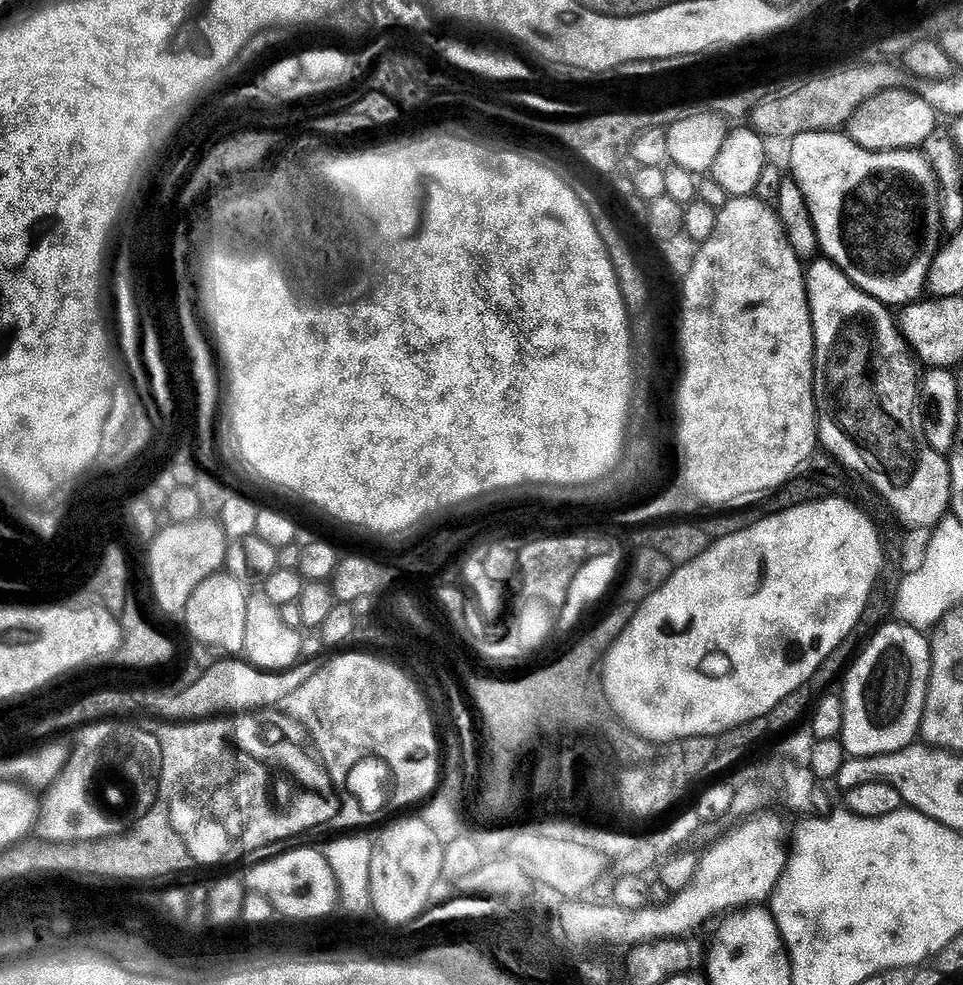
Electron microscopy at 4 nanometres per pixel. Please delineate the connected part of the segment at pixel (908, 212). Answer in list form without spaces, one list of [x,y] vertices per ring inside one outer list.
[[[840,130],[798,134],[797,136],[791,137],[790,144],[792,144],[792,149],[788,152],[788,160],[792,163],[790,176],[791,179],[798,182],[802,194],[810,206],[810,214],[814,218],[814,226],[816,227],[818,238],[820,239],[819,251],[823,253],[827,259],[831,260],[832,263],[837,264],[861,290],[866,294],[870,294],[876,300],[880,300],[883,304],[889,306],[903,306],[912,303],[914,300],[921,299],[922,293],[926,288],[928,270],[938,251],[935,232],[938,232],[938,225],[941,223],[938,204],[934,199],[934,177],[932,168],[928,164],[928,160],[924,156],[923,151],[910,148],[894,150],[893,152],[866,150],[862,146],[858,146],[858,142],[854,142],[847,134]]]

